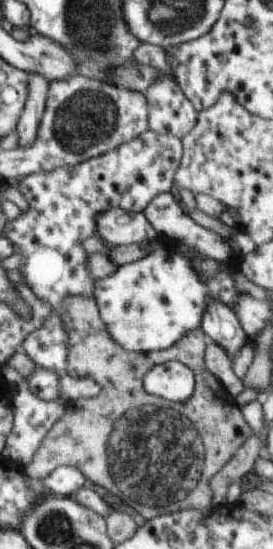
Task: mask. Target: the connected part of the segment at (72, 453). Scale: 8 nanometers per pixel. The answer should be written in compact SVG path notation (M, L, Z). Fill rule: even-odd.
M68 296L59 307L59 316L69 335L67 373L74 378L91 377L102 388L96 396L68 402L66 413L48 432L28 466L29 477L43 480L60 466L80 468L89 484L100 485L119 498L124 493L122 502L133 508L145 521L188 508L204 512L214 507L215 495L211 488L213 477L234 457L236 449L240 449L255 433L244 419L234 397L207 369L205 355L209 338L203 328L191 331L186 338L167 350L144 353L128 351L110 337L95 296ZM172 360L185 363L196 375L196 391L188 401L169 401L158 395L148 394L145 388L146 374L158 364Z

